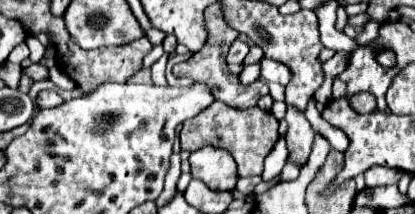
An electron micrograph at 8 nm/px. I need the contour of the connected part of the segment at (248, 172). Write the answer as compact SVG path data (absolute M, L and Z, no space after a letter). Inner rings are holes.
M216 100L205 111L201 111L197 117L183 123L179 141L181 141L181 149L185 151L197 151L205 145L227 149L237 163L239 177L251 177L251 175L263 173L263 161L279 139L277 129L279 129L279 121L271 113L261 111L259 107L233 109Z

